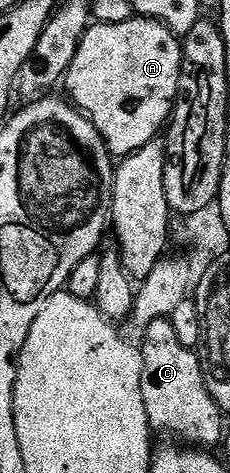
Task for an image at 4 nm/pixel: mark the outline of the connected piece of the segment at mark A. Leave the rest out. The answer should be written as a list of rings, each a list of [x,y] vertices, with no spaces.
[[[135,17],[120,25],[94,23],[89,27],[80,41],[80,49],[76,49],[76,57],[72,57],[64,88],[69,102],[94,122],[111,156],[125,157],[155,142],[161,136],[158,135],[161,131],[163,134],[174,113],[181,76],[182,45],[179,36],[154,19]]]

